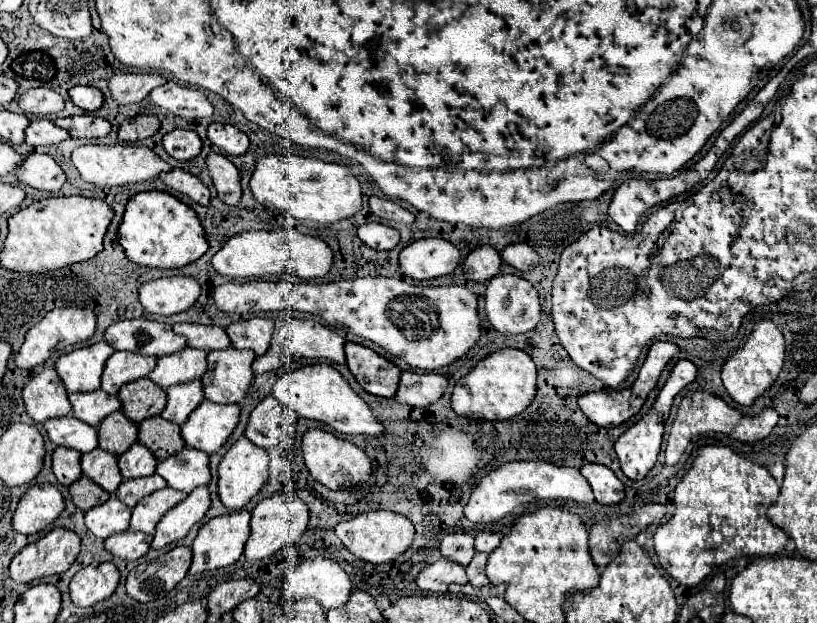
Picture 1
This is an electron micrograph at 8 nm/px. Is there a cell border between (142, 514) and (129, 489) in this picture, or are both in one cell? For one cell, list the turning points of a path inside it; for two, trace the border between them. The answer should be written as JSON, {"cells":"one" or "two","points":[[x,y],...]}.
{"cells":"two","points":[[131,509],[135,508],[142,498],[165,488],[167,485]]}

